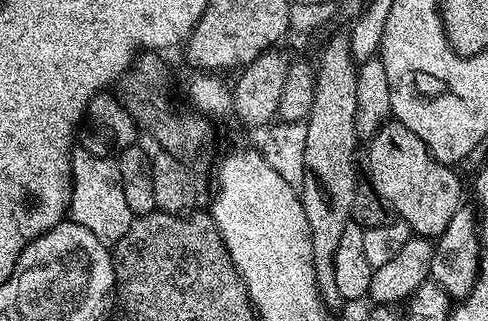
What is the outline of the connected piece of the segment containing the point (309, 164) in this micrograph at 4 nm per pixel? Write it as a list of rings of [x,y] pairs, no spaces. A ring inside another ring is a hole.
[[[348,34],[333,35],[321,51],[321,60],[315,63],[314,103],[304,123],[307,141],[303,150],[305,180],[299,194],[303,213],[307,213],[307,225],[311,233],[311,257],[315,265],[317,287],[326,304],[338,302],[335,289],[333,261],[335,248],[343,229],[351,221],[349,210],[355,201],[359,176],[353,168],[353,154],[357,151],[359,136],[355,129],[355,64]]]

